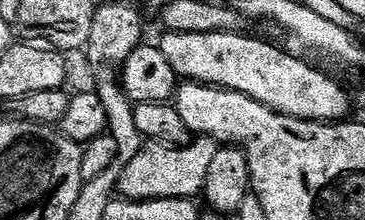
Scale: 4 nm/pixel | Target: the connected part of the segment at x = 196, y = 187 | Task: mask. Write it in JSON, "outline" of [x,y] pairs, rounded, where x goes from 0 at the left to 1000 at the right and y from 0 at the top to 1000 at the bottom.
{"outline":[[[564,623],[532,641],[534,650],[515,645],[510,659],[449,659],[425,641],[395,664],[332,786],[321,855],[323,882],[340,905],[373,914],[397,905],[532,909],[548,891],[564,791],[573,786],[575,736],[584,732],[584,695],[595,668],[581,636]]]}

